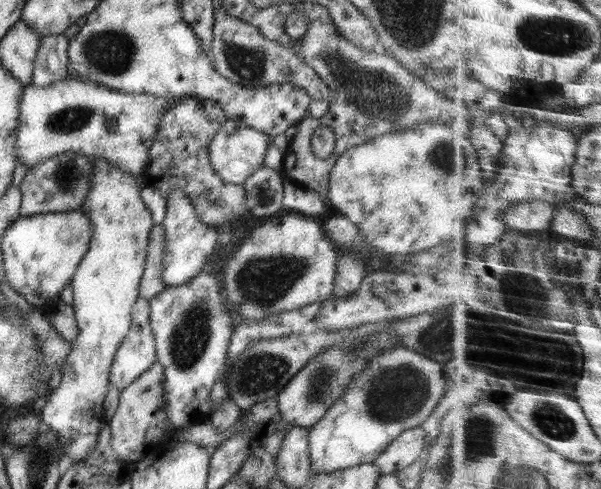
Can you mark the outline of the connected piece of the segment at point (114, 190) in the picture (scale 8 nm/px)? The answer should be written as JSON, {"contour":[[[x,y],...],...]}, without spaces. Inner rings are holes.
{"contour":[[[93,158],[91,188],[84,197],[80,210],[91,221],[92,237],[89,241],[89,250],[80,261],[71,284],[75,320],[79,329],[78,337],[71,342],[71,352],[67,363],[61,368],[53,391],[39,405],[40,420],[58,432],[58,445],[72,462],[83,462],[98,443],[99,433],[104,424],[109,424],[105,417],[104,400],[111,387],[110,368],[114,354],[122,340],[127,336],[131,326],[131,311],[135,301],[139,298],[139,283],[145,270],[147,247],[152,216],[140,198],[140,191],[147,185],[140,175],[124,173],[115,165],[102,158]]]}

